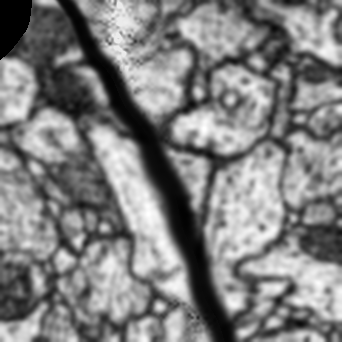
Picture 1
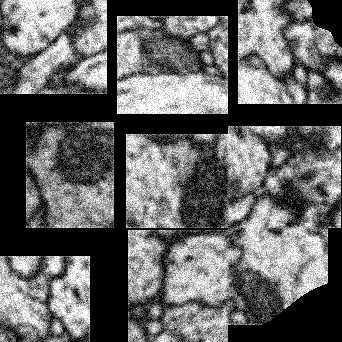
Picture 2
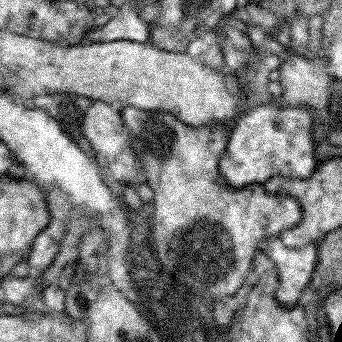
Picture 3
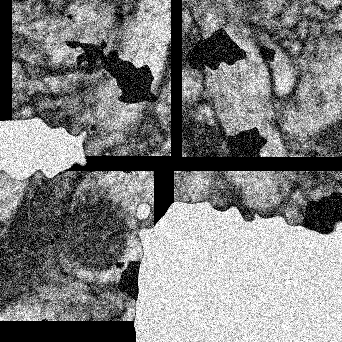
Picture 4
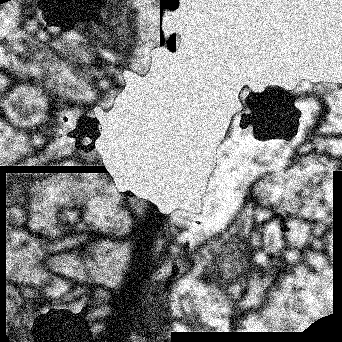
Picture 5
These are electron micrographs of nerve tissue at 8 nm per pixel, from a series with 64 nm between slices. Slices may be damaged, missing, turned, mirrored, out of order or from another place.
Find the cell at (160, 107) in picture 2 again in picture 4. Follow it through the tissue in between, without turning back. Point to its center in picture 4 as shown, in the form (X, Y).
(145, 41)

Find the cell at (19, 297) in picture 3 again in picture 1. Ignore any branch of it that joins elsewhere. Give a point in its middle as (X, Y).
(63, 261)

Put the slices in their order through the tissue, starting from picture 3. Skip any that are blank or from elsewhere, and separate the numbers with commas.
3, 4, 5, 1, 2

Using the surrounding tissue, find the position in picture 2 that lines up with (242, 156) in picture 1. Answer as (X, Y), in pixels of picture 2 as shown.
(169, 266)

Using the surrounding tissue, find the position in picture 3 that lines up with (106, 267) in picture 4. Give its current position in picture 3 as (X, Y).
(235, 261)

